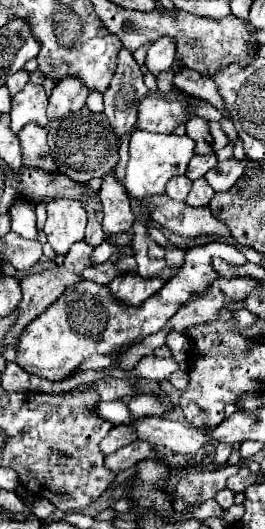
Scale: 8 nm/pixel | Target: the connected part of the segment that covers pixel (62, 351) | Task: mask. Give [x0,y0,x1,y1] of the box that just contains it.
[16,243,248,381]

